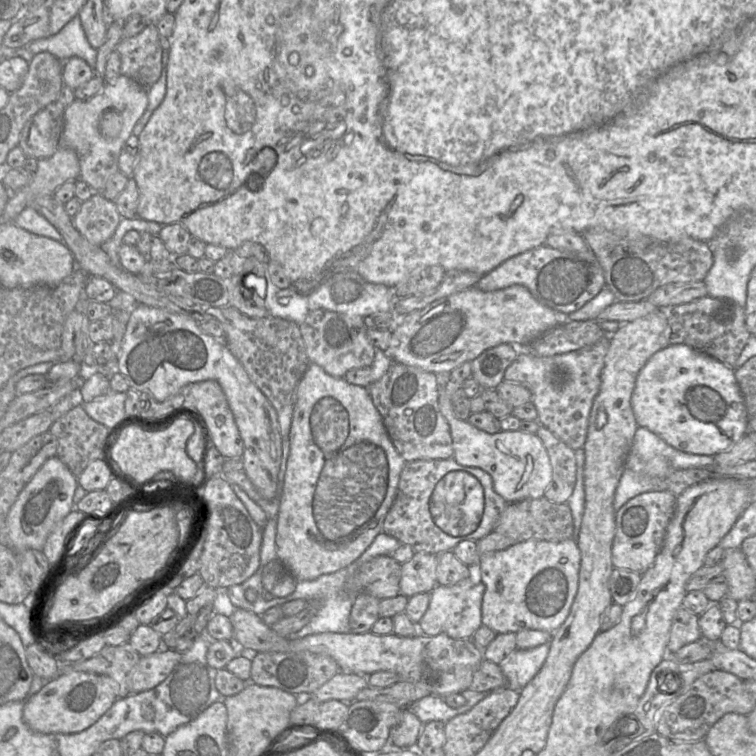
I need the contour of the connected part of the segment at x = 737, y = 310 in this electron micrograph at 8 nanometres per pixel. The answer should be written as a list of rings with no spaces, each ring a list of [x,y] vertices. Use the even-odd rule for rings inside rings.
[[[706,295],[666,311],[669,344],[684,344],[728,366],[735,365],[751,335],[745,324],[744,308],[730,299]]]

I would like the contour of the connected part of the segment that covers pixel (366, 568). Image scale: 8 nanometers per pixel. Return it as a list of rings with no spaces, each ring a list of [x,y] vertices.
[[[391,555],[377,556],[362,564],[347,580],[346,591],[355,598],[360,593],[380,600],[400,593],[401,564]]]

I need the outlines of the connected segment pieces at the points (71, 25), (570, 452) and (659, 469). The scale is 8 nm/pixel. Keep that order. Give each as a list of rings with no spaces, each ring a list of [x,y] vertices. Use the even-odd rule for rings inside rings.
[[[77,15],[58,33],[47,38],[33,40],[23,47],[32,54],[49,52],[61,62],[71,57],[79,57],[92,69],[96,64],[97,50],[89,44]]]
[[[542,425],[536,435],[545,446],[552,466],[552,480],[544,493],[544,498],[554,503],[567,503],[576,483],[575,450]]]
[[[638,426],[634,433],[630,451],[615,491],[614,509],[617,512],[626,502],[641,493],[665,491],[665,479],[677,470],[706,468],[714,464],[713,456],[697,455],[677,450],[653,432]]]

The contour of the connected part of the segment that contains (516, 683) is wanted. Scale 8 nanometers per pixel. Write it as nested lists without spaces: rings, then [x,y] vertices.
[[[549,641],[533,649],[511,652],[498,664],[506,678],[505,687],[520,691],[526,686],[542,668],[550,647]]]

